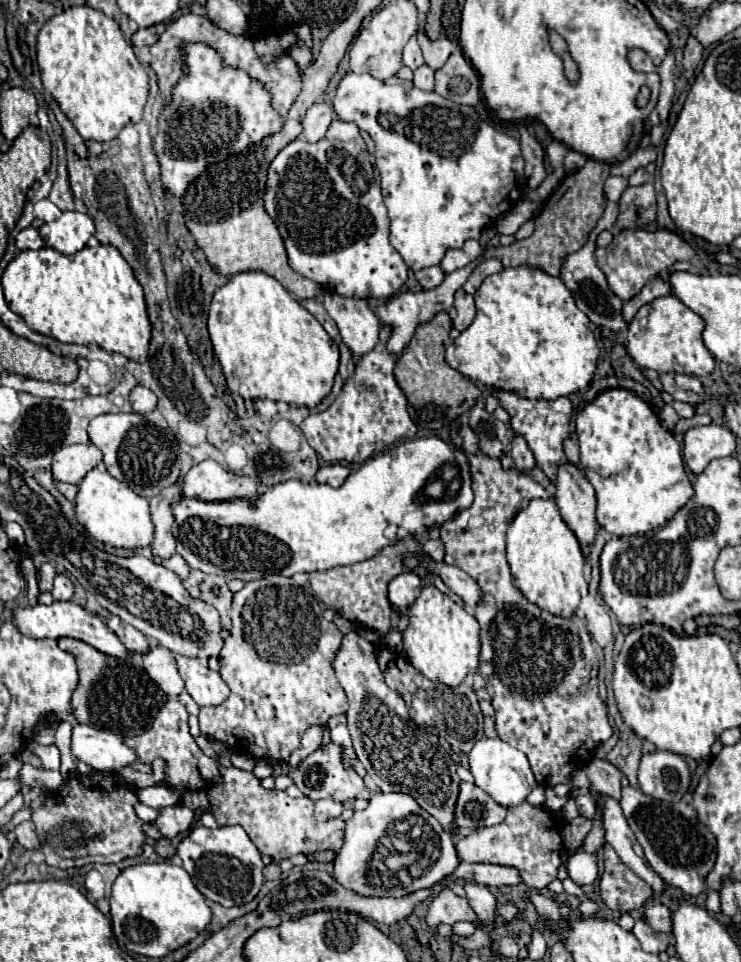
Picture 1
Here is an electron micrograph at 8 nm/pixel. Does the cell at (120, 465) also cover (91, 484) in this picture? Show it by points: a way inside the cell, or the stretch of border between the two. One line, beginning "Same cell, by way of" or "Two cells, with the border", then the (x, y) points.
Two cells, with the border (101, 466), (107, 469), (107, 472), (113, 478), (132, 488), (133, 492), (145, 497), (148, 501)

